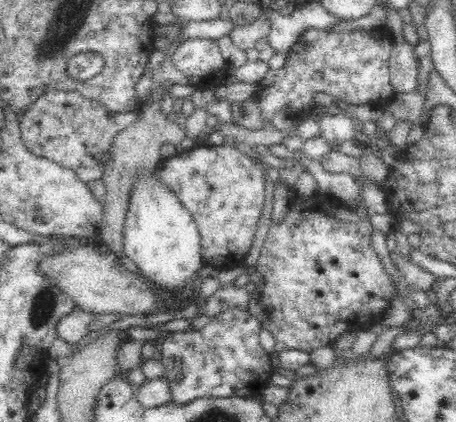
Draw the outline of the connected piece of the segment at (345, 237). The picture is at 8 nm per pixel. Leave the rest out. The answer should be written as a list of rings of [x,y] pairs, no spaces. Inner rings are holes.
[[[320,194],[310,198],[290,196],[290,209],[283,222],[270,227],[255,265],[259,276],[266,282],[259,302],[265,318],[259,324],[262,330],[271,333],[276,351],[294,349],[309,353],[329,345],[342,332],[364,331],[383,318],[390,302],[399,294],[400,286],[398,280],[384,271],[379,254],[372,249],[372,224],[368,217],[371,212],[366,204],[352,209]]]

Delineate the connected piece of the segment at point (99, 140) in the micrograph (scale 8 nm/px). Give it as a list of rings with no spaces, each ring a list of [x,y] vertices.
[[[48,90],[45,94],[38,96],[38,99],[26,110],[16,112],[16,119],[18,119],[21,139],[32,154],[72,170],[80,181],[88,185],[94,180],[103,180],[105,168],[111,161],[112,141],[121,130],[136,120],[136,113],[134,110],[112,112],[102,104],[83,98],[74,91]]]

